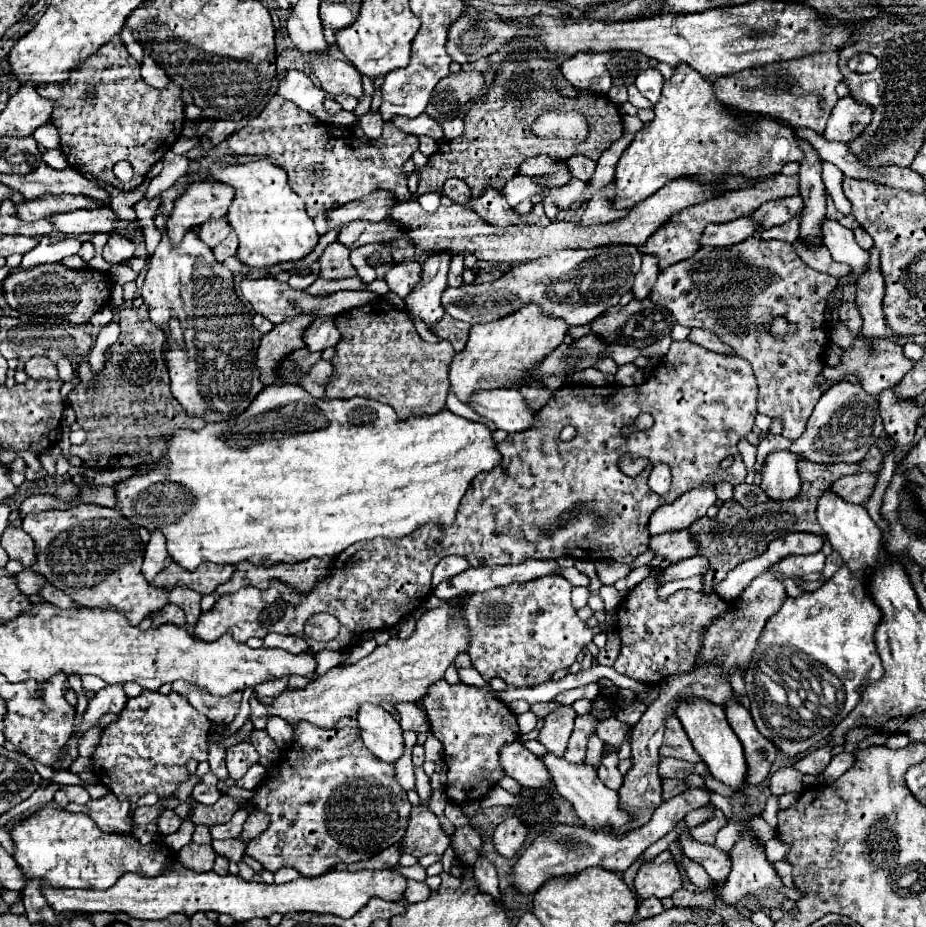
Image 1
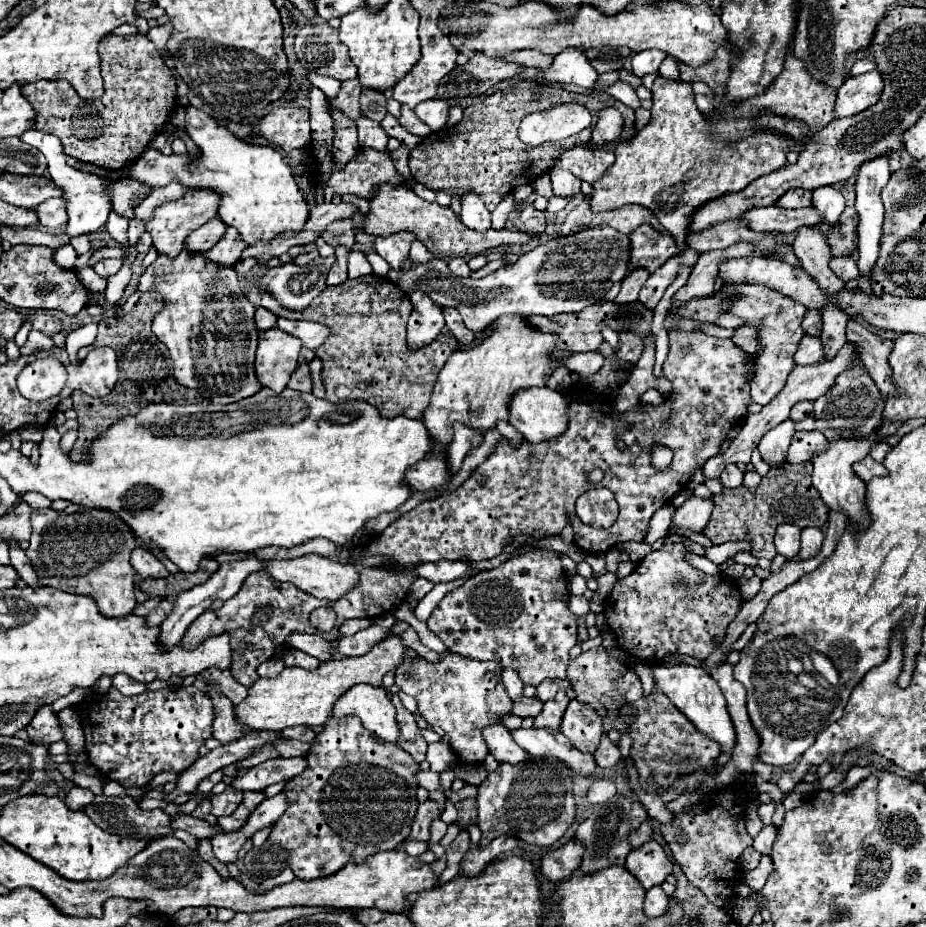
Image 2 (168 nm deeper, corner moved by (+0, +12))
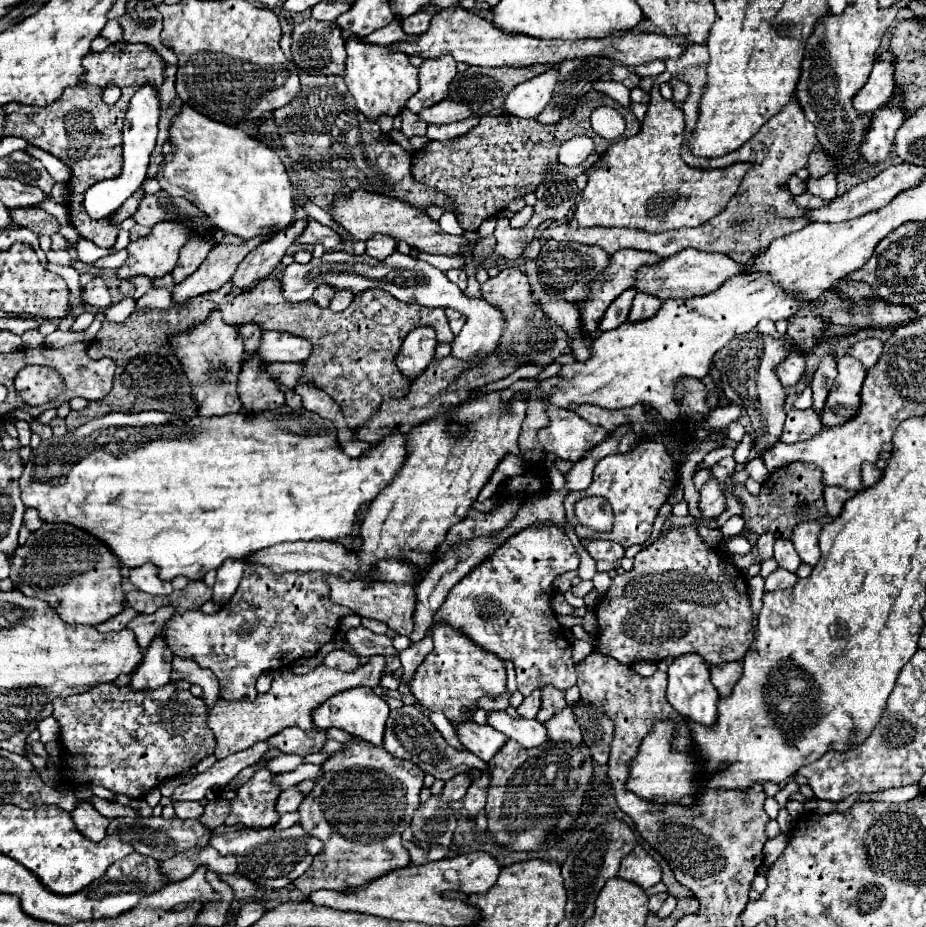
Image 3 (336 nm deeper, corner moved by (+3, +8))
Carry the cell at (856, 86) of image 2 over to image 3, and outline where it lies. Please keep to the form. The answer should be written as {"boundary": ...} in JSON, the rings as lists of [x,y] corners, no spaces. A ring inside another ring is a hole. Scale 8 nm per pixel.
{"boundary":[[[892,62],[874,64],[874,70],[872,70],[868,82],[852,98],[852,106],[856,112],[866,114],[866,112],[878,110],[884,102],[888,102],[888,98],[892,96],[892,90],[894,90],[892,72],[894,72]]]}

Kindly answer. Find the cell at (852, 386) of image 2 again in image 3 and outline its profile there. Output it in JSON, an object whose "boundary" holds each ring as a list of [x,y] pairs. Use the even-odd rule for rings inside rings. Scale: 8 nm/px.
{"boundary":[[[850,356],[838,358],[838,376],[834,378],[826,404],[820,412],[822,426],[826,428],[840,426],[852,420],[860,412],[862,406],[860,390],[862,390],[864,376],[866,370],[858,360],[852,360]]]}

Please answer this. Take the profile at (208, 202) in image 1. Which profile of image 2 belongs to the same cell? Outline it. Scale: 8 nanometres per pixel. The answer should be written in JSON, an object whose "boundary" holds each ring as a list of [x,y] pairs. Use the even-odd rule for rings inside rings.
{"boundary":[[[193,190],[193,192],[185,192],[185,196],[177,202],[165,202],[159,208],[155,208],[153,218],[147,220],[145,230],[151,234],[153,238],[153,246],[159,254],[167,256],[167,258],[175,258],[181,250],[183,250],[183,242],[185,238],[197,230],[199,226],[207,224],[209,220],[213,220],[217,216],[217,208],[219,208],[219,194],[209,192],[209,190]]]}

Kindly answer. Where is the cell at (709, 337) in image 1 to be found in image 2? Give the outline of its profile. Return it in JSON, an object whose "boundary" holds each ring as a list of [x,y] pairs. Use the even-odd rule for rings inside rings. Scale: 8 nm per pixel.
{"boundary":[[[749,324],[749,326],[737,328],[737,332],[735,332],[735,336],[733,336],[733,342],[735,342],[741,350],[745,350],[745,352],[749,352],[749,354],[755,354],[753,338],[755,338],[755,340],[759,340],[759,328]]]}

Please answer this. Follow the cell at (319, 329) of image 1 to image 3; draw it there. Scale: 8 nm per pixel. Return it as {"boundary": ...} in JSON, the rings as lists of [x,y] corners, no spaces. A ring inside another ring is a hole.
{"boundary":[[[268,330],[262,336],[258,346],[260,360],[266,364],[272,362],[296,362],[306,360],[312,352],[312,342],[304,336],[292,336],[290,332],[276,332]]]}

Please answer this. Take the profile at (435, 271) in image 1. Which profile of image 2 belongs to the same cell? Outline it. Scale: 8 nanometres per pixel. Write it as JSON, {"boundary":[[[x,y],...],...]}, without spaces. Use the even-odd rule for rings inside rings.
{"boundary":[[[411,292],[409,298],[413,302],[413,312],[407,322],[407,346],[415,350],[431,344],[441,334],[445,320],[441,308],[423,292]]]}

